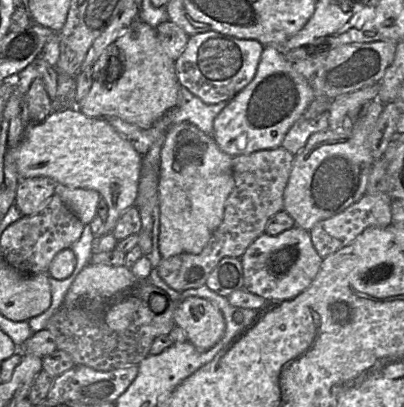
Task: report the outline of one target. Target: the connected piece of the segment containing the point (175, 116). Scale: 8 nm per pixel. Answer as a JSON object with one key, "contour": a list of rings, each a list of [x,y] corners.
{"contour":[[[180,84],[178,104],[168,111],[170,126],[181,122],[189,122],[208,136],[213,137],[214,120],[227,104],[227,101],[207,104]]]}

